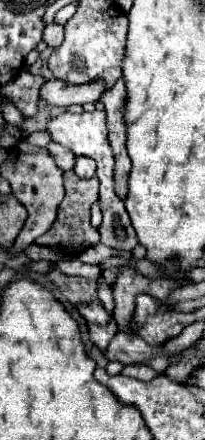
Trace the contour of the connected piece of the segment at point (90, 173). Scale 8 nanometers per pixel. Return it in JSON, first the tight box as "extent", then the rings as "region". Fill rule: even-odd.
{"extent":[74,157,96,179],"region":[[[78,157],[76,159],[76,165],[74,165],[74,173],[80,177],[80,179],[90,179],[96,175],[96,163],[88,157]]]}

